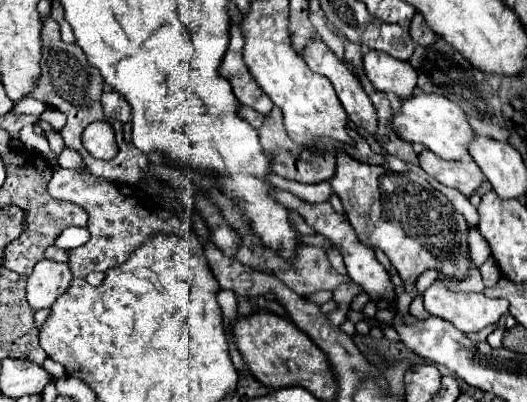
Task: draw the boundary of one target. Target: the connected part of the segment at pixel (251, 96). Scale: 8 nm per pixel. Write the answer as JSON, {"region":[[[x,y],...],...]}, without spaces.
{"region":[[[232,23],[232,27],[230,27],[230,45],[228,45],[224,61],[220,65],[220,75],[230,81],[232,91],[234,91],[236,99],[242,105],[252,107],[254,111],[258,111],[262,115],[268,115],[274,105],[272,105],[270,97],[256,85],[256,81],[248,73],[248,69],[242,61],[242,43],[244,43],[242,33]]]}

